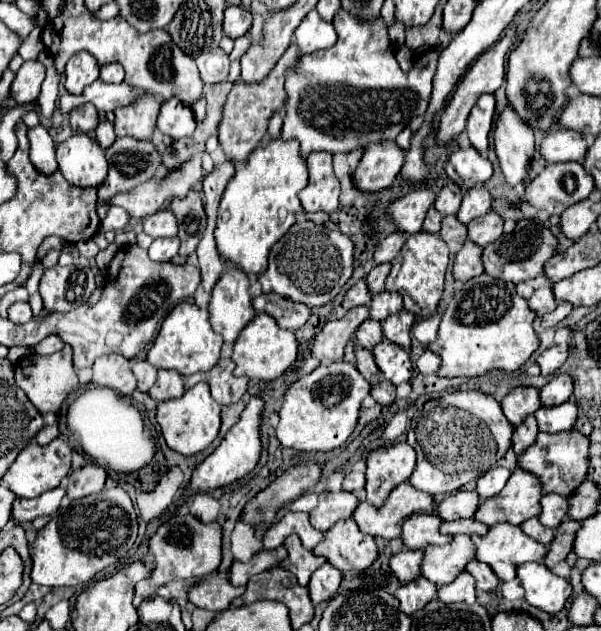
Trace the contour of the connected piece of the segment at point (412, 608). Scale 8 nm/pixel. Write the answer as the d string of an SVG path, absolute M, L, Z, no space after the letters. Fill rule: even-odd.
M416 578L404 586L400 586L394 596L398 598L400 606L398 610L404 614L414 614L416 610L422 610L434 596L436 596L436 586L432 582L428 582L426 578Z

